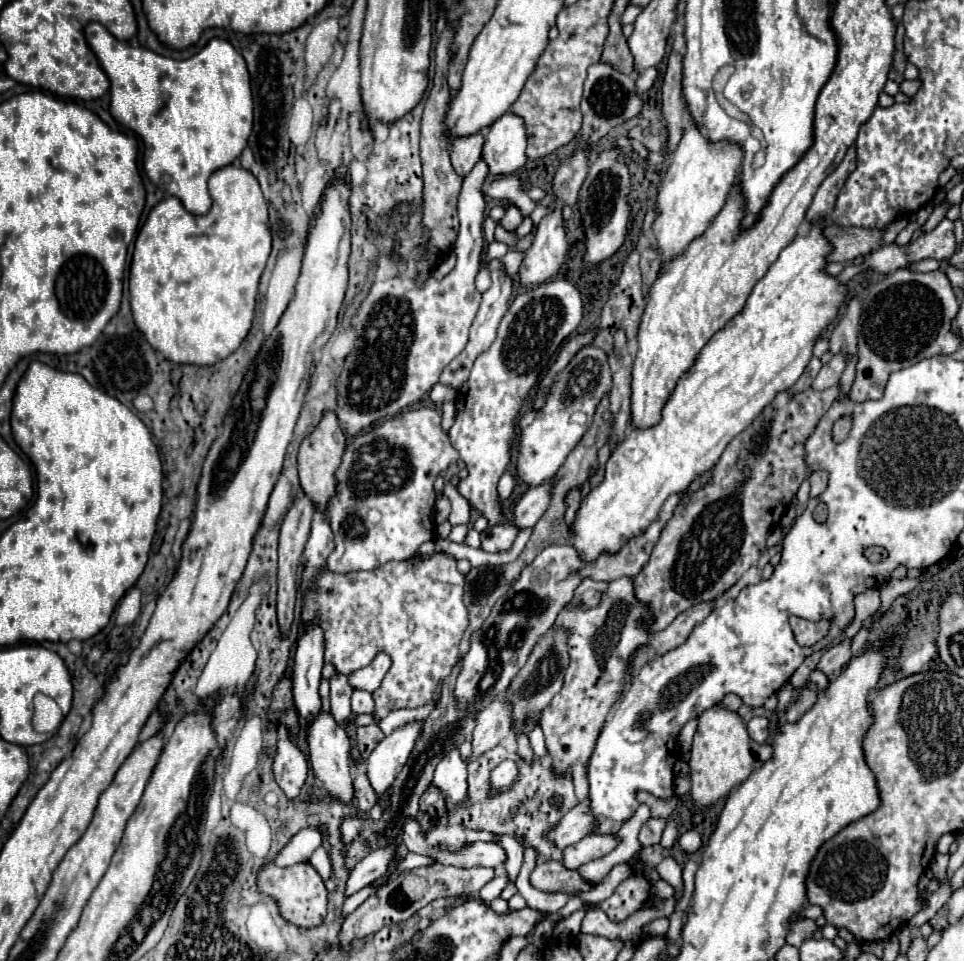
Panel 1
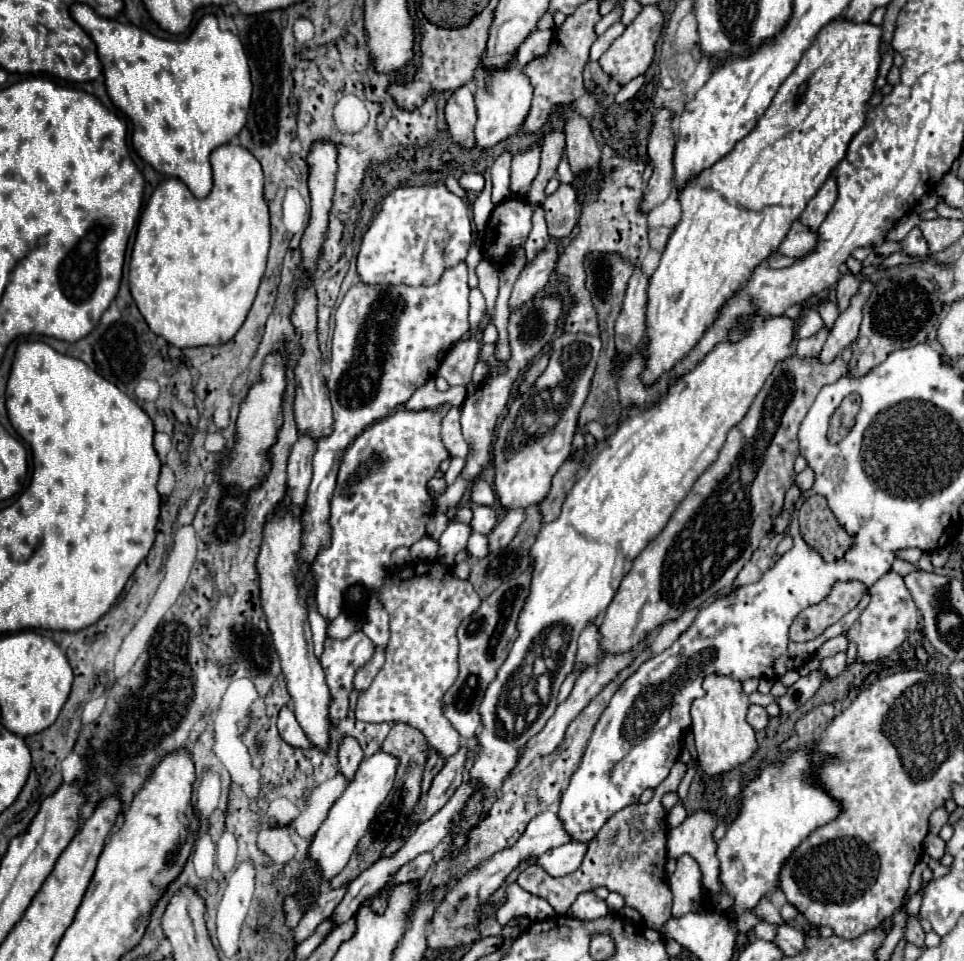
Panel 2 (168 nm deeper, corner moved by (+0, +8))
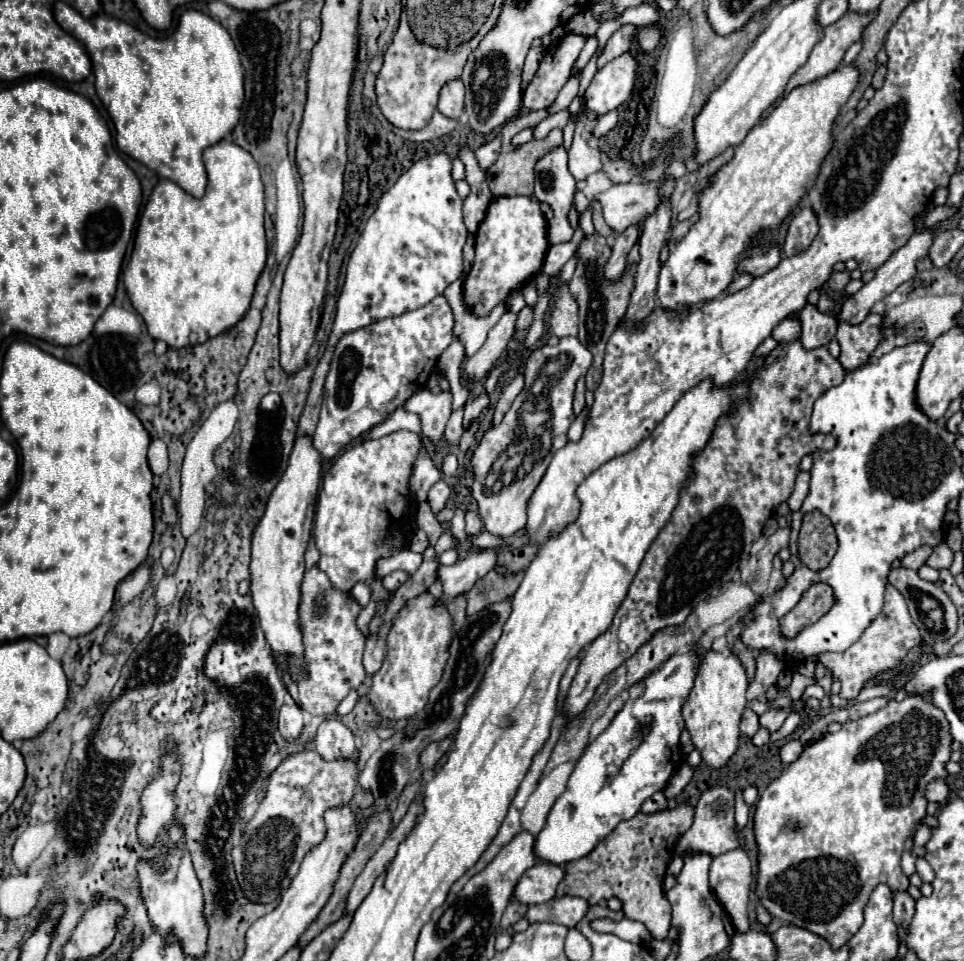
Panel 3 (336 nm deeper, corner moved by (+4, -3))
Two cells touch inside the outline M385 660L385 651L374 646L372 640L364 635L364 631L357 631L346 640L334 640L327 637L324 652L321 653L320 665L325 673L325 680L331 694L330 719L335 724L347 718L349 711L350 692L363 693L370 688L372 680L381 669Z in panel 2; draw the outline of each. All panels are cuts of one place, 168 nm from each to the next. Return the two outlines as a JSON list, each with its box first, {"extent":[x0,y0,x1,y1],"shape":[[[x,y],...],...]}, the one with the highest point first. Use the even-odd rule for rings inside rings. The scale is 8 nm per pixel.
[{"extent":[320,631,375,724],"shape":[[[357,631],[346,640],[334,640],[327,637],[324,643],[324,652],[321,653],[320,665],[325,673],[325,680],[331,694],[330,719],[335,724],[340,720],[347,718],[349,711],[349,696],[353,689],[353,678],[356,671],[364,666],[368,660],[371,660],[375,646],[364,631]]]},{"extent":[353,647,385,693],"shape":[[[375,647],[371,660],[368,660],[364,666],[361,666],[356,671],[356,675],[353,678],[353,690],[363,693],[370,688],[372,680],[374,680],[376,674],[381,669],[385,660],[385,651],[381,648]]]}]

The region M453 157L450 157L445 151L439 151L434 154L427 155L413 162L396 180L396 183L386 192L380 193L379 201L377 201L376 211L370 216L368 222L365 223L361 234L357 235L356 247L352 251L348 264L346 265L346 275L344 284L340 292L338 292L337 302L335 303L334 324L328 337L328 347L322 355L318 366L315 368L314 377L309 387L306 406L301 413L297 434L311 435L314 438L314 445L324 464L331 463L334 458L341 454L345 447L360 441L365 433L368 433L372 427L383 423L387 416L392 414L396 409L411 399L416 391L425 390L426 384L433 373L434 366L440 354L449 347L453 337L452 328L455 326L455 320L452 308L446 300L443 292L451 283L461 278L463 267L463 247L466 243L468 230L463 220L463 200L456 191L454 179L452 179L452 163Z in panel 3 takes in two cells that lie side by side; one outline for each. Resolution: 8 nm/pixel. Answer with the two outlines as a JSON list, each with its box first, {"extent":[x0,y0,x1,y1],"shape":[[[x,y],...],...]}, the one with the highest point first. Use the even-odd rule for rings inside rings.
[{"extent":[297,151,468,436],"shape":[[[445,151],[413,162],[386,192],[380,193],[376,211],[357,235],[344,284],[335,303],[334,324],[328,347],[315,368],[297,434],[314,436],[324,394],[325,379],[340,339],[381,319],[397,317],[430,303],[461,278],[463,247],[468,230],[463,220],[463,200],[452,179],[453,157]]]},{"extent":[314,295,455,464],"shape":[[[438,295],[426,305],[400,316],[381,319],[356,331],[348,332],[336,345],[325,379],[319,421],[314,433],[314,445],[324,464],[331,463],[345,447],[360,441],[372,427],[383,423],[387,416],[411,399],[416,391],[425,390],[440,354],[449,347],[455,320],[445,295]]]}]

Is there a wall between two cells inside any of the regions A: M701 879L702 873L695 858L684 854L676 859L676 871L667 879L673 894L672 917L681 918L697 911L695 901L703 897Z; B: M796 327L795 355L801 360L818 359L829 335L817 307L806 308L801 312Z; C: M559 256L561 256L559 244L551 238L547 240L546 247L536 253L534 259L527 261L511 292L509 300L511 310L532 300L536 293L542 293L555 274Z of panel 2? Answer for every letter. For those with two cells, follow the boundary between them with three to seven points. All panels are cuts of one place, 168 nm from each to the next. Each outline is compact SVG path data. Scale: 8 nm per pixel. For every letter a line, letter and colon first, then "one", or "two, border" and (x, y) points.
A: one
B: two, border (824, 329), (822, 328), (810, 337), (796, 339)
C: one

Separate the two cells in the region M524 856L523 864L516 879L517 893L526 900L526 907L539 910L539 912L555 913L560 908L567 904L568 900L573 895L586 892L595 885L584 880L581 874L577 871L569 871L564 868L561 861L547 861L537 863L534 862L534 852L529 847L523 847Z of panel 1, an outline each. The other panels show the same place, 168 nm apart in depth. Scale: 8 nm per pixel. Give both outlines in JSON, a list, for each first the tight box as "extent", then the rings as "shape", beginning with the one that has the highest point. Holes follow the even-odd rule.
[{"extent":[516,847,570,913],"shape":[[[523,847],[523,864],[516,879],[517,893],[526,900],[526,907],[539,910],[539,912],[555,913],[563,908],[570,899],[570,895],[564,895],[563,892],[544,893],[537,891],[529,882],[529,876],[535,867],[534,852],[529,847]]]},{"extent":[529,861,595,897],"shape":[[[561,861],[535,862],[529,882],[537,891],[563,892],[564,895],[570,895],[570,897],[586,892],[595,886],[584,880],[579,872],[564,868]]]}]

